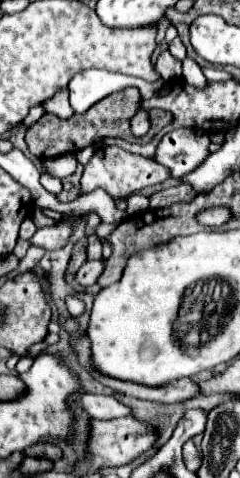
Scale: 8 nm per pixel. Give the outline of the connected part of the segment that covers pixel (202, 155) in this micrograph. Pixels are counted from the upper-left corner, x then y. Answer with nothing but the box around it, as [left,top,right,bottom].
[156,129,210,179]

